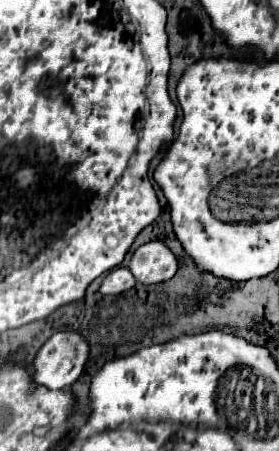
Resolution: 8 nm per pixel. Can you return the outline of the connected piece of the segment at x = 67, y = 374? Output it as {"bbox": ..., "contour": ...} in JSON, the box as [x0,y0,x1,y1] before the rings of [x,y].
{"bbox":[33,333,89,389],"contour":[[[55,333],[33,361],[33,379],[47,389],[65,389],[77,381],[87,359],[89,343],[83,333]]]}

